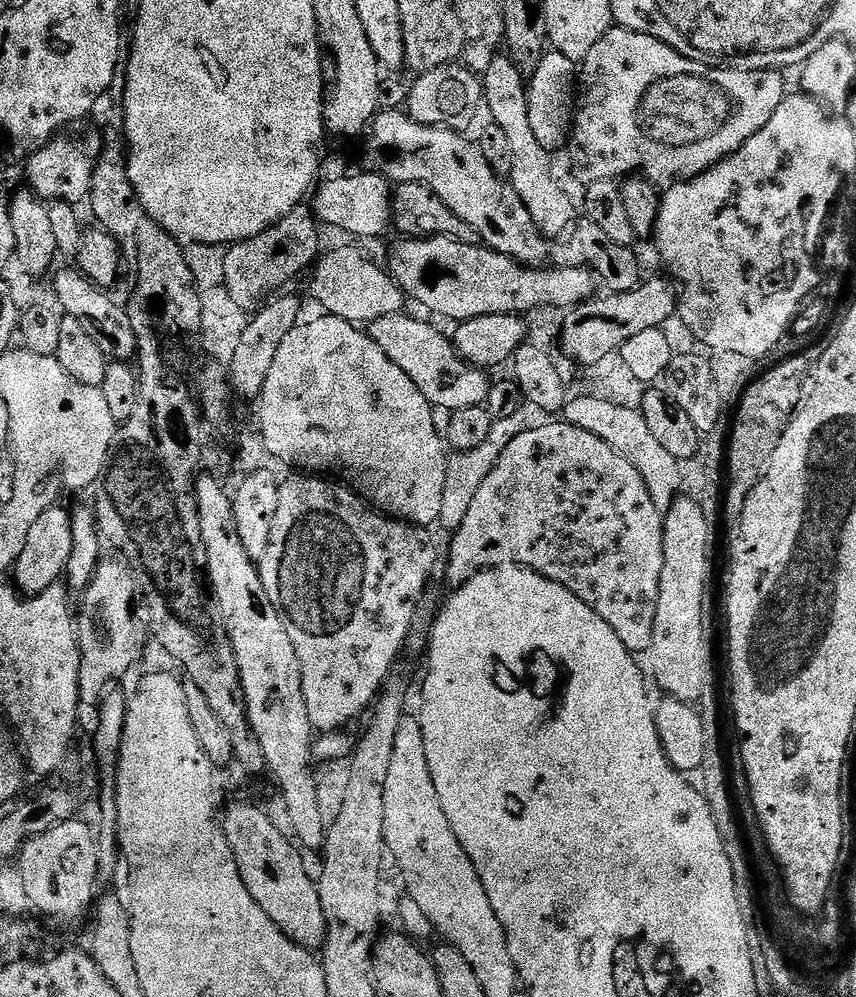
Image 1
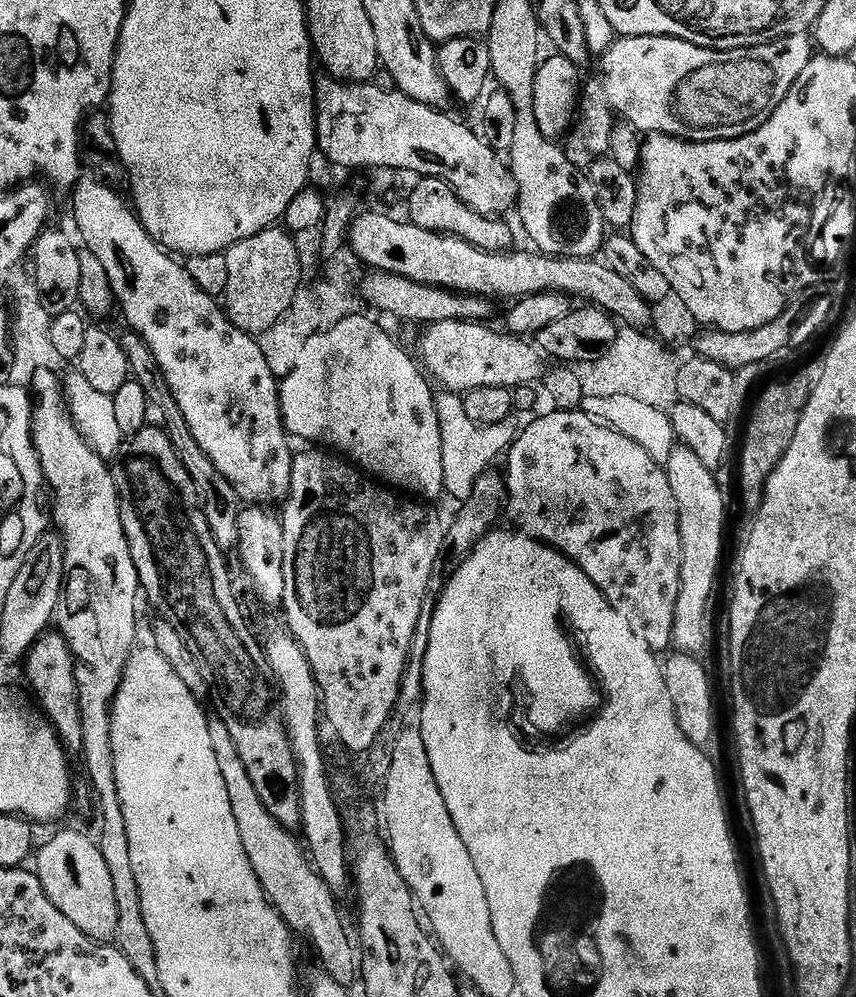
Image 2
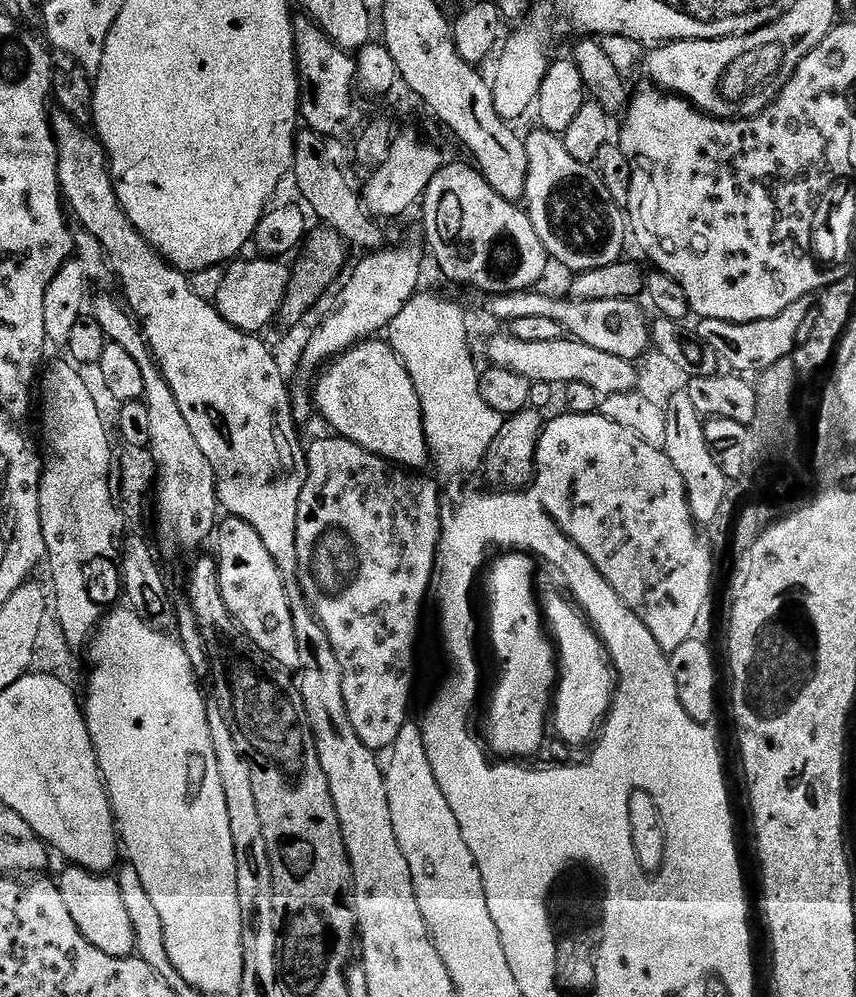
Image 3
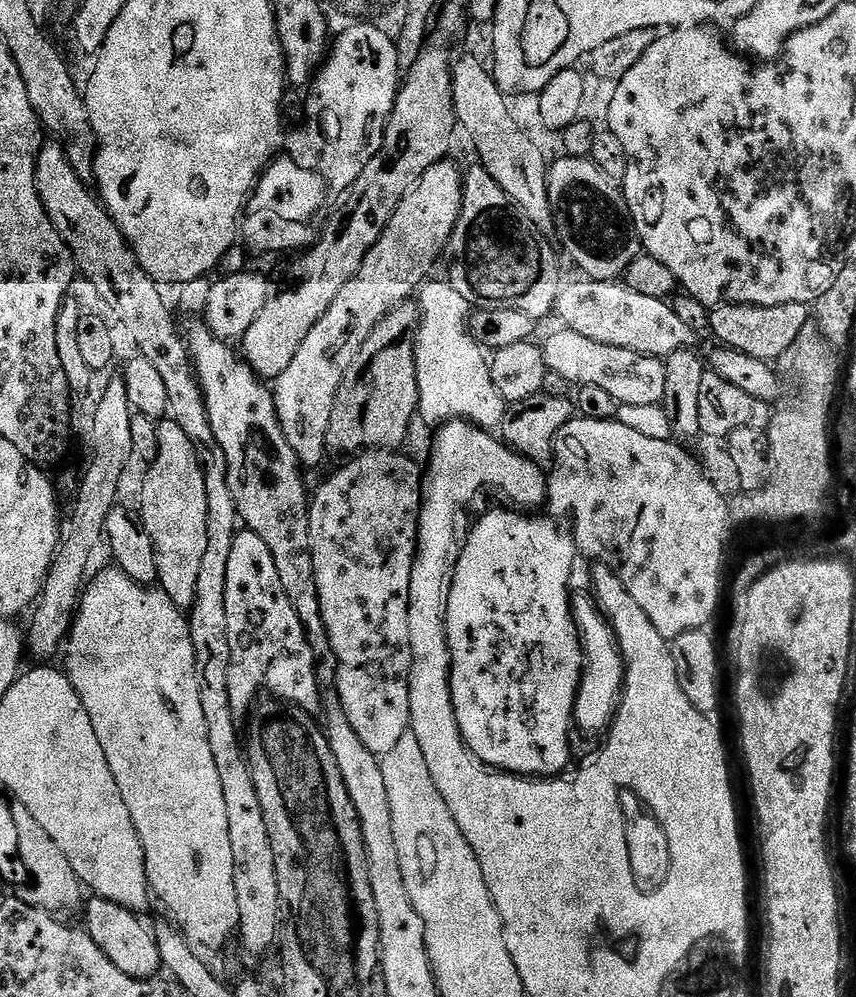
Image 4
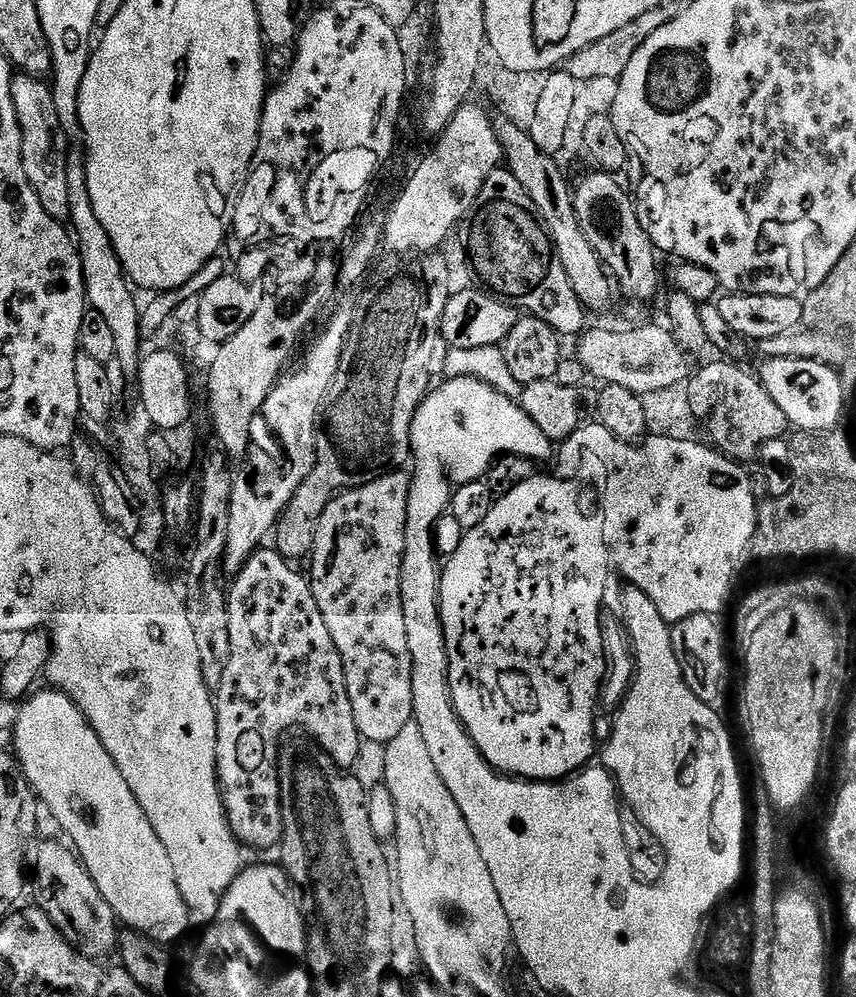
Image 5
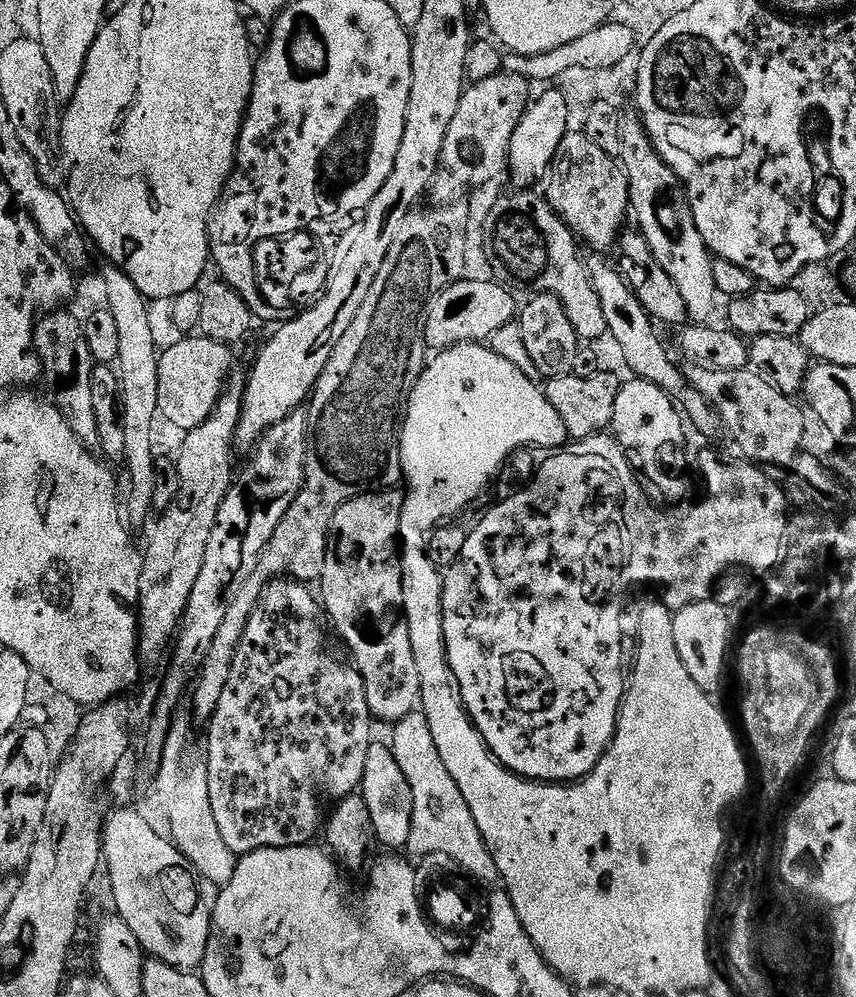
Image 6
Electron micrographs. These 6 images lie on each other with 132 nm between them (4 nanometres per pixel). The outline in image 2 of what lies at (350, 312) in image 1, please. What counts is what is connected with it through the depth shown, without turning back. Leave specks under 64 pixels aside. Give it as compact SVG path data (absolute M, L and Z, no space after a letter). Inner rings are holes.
M369 271L359 281L358 292L372 308L393 316L396 320L409 320L412 324L427 326L438 322L450 322L451 320L470 320L473 322L491 321L491 299L483 296L465 296L459 292L447 292L445 288L430 288L425 284L410 282L401 276L391 276L388 272Z

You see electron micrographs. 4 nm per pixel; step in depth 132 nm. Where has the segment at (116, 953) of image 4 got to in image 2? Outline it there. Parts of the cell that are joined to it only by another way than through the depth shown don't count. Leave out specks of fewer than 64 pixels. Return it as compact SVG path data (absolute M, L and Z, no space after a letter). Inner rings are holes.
M60 832L53 840L46 841L39 852L40 849L34 856L34 871L42 882L46 898L50 898L50 902L54 902L82 934L97 942L111 941L119 928L118 903L114 898L109 867L97 841L80 832Z

